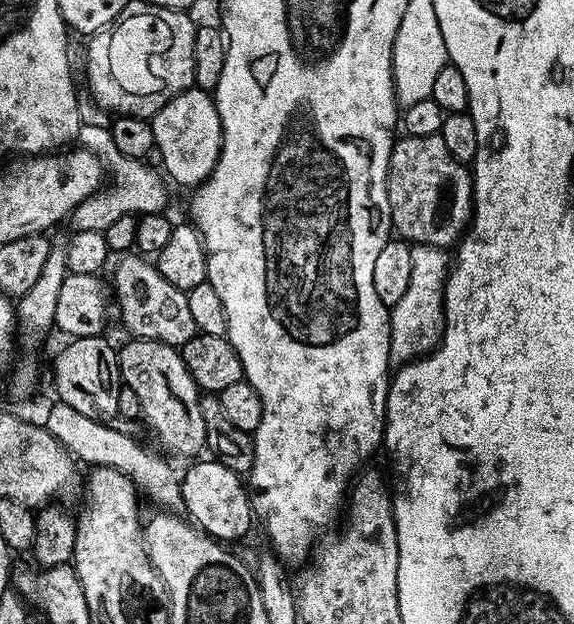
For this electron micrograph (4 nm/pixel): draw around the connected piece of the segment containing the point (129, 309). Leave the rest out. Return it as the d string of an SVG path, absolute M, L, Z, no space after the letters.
M123 254L118 260L113 296L119 299L119 316L132 332L130 335L141 340L161 342L176 350L182 349L183 344L197 334L187 292L171 285L162 273L156 271L156 265L146 255Z

